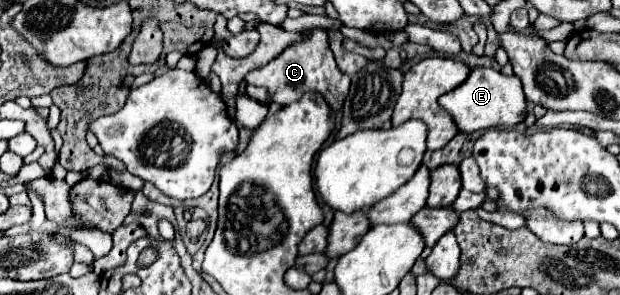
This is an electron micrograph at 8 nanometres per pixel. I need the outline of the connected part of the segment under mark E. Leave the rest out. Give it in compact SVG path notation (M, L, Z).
M492 67L474 69L462 85L444 93L438 103L452 115L460 133L474 133L490 127L514 127L526 117L526 97L522 93L522 81L516 75L506 77Z

